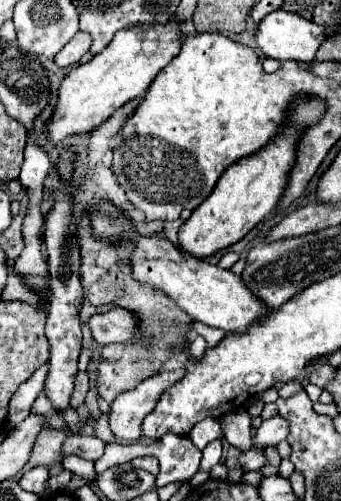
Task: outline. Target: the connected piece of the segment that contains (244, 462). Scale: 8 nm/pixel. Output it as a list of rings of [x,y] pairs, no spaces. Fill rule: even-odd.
[[[252,448],[248,452],[242,452],[240,458],[238,458],[238,464],[244,468],[244,470],[258,470],[258,468],[264,468],[268,464],[268,458],[264,456],[262,450],[258,448]]]

